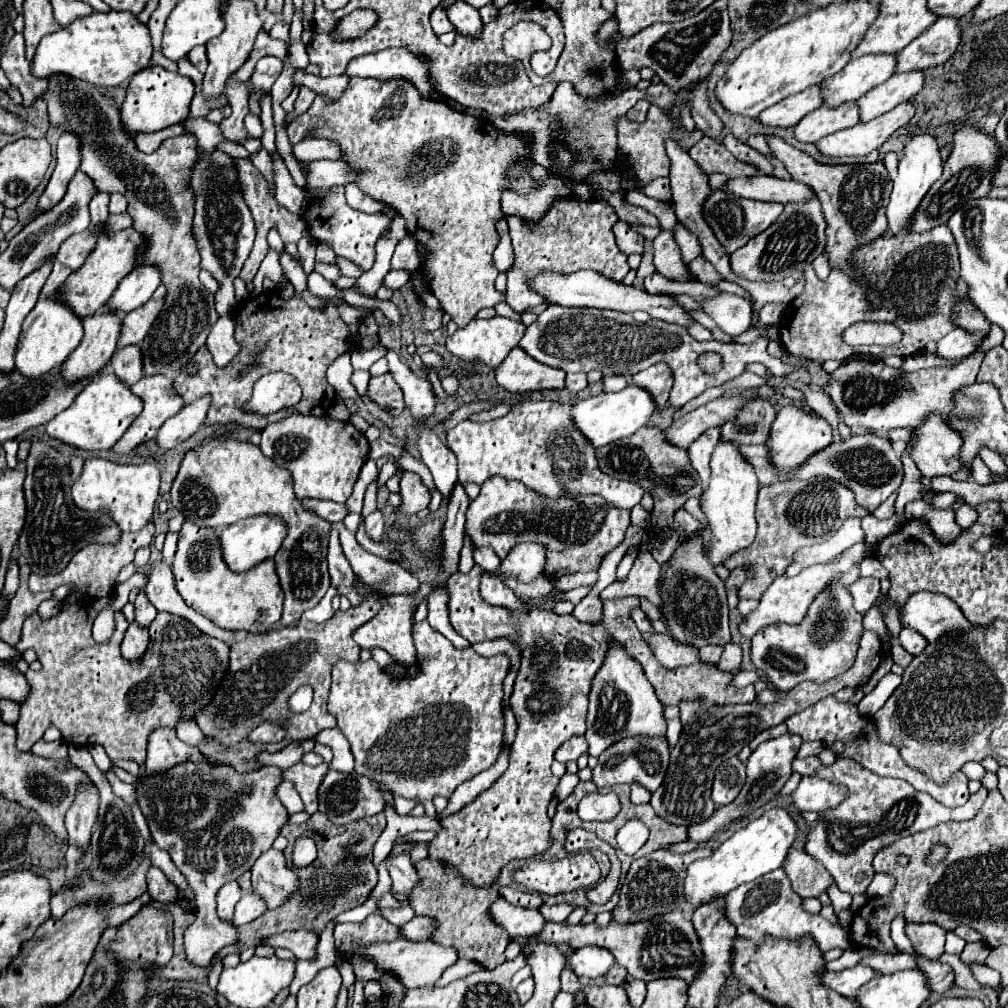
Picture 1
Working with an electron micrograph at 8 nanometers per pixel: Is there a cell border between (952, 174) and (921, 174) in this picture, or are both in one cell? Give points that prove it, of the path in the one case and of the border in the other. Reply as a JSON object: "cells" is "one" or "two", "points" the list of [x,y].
{"cells":"two","points":[[909,231],[911,217],[915,214],[917,207],[921,204],[922,198],[925,197],[931,185],[934,185],[935,181],[941,177],[944,163]]}

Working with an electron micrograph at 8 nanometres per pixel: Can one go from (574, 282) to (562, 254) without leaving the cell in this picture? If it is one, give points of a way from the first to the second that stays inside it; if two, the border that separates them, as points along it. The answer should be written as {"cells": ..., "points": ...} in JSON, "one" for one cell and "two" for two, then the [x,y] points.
{"cells":"two","points":[[546,301],[539,292],[532,288],[532,282],[541,273],[569,274],[582,270],[593,270],[609,279],[613,279],[613,281],[621,282]]}

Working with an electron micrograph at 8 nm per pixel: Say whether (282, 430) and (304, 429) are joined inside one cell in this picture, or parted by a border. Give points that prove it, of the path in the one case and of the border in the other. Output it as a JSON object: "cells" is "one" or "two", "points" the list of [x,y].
{"cells":"one","points":[[293,429]]}

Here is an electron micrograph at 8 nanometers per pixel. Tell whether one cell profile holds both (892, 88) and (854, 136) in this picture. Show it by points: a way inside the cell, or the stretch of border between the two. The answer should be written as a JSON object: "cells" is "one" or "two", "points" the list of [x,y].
{"cells":"two","points":[[860,122],[876,119],[883,115],[883,113],[891,111],[899,103],[911,100]]}

